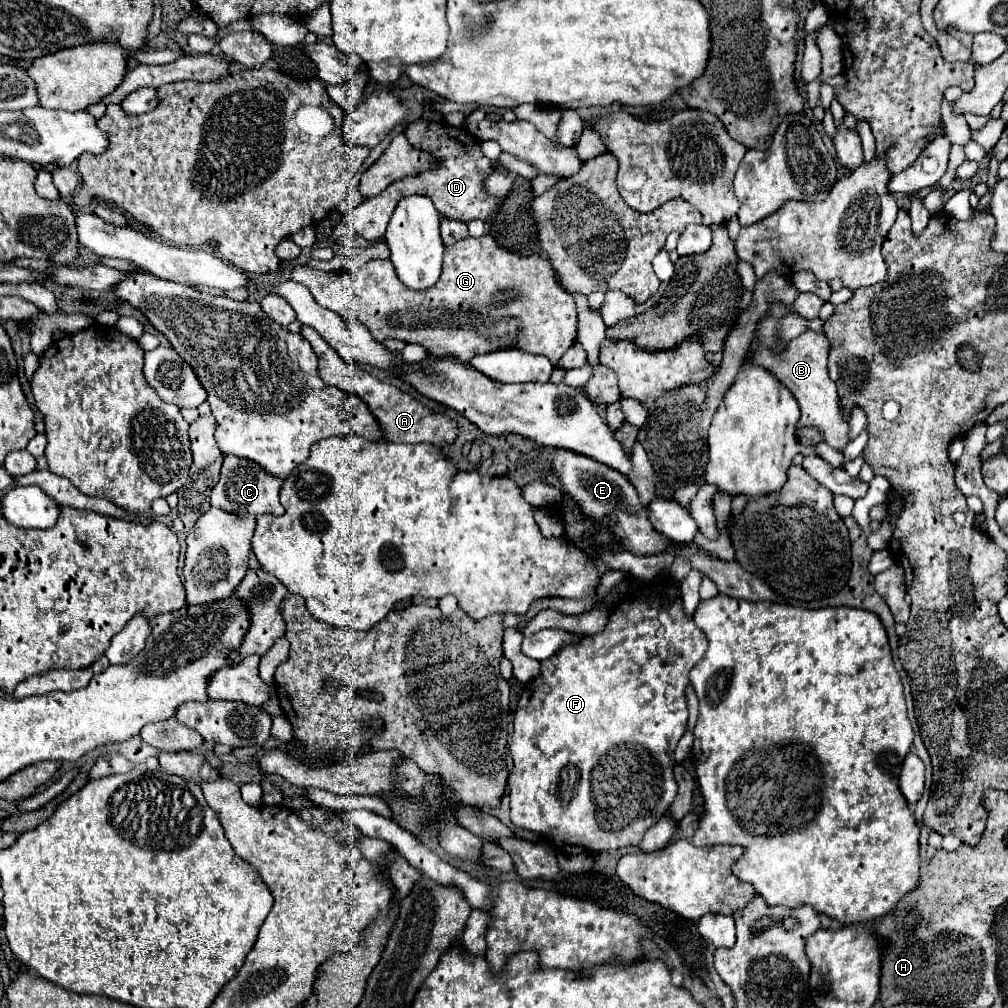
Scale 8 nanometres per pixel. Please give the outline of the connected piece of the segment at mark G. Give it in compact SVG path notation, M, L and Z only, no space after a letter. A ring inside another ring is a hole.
M467 236L459 242L455 242L453 246L445 246L445 254L443 254L443 272L441 272L441 278L439 282L433 286L433 288L425 288L425 290L411 290L411 288L405 288L403 282L399 282L397 274L395 274L395 268L391 264L391 260L369 260L365 266L361 266L359 270L355 272L321 272L321 270L313 270L309 266L295 266L291 270L291 278L299 284L305 284L311 292L311 296L315 298L315 302L339 316L343 316L347 322L361 322L369 328L369 332L373 334L373 338L377 342L385 340L385 338L397 338L397 340L403 340L403 342L415 342L415 344L421 344L429 350L429 354L433 356L453 356L457 360L463 360L463 362L469 362L473 356L477 354L487 354L487 352L495 352L495 350L501 350L501 348L517 348L517 350L523 350L523 352L531 352L531 354L543 354L551 360L551 364L557 368L561 356L575 344L575 338L577 338L577 306L573 302L573 298L563 292L559 288L559 284L555 282L553 278L553 268L549 264L547 258L543 258L541 254L529 254L529 256L523 256L519 252L509 252L505 248L499 248L497 242L493 238L473 238L473 236Z

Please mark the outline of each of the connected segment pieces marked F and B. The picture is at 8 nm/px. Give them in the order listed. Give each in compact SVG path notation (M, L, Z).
M649 592L649 600L627 600L623 602L607 622L607 628L601 634L587 636L579 644L569 644L557 650L549 660L541 662L541 674L533 678L525 688L517 702L515 720L513 720L513 738L511 738L511 758L513 770L509 774L509 800L511 800L511 822L517 828L531 830L547 836L557 848L563 852L615 852L623 846L639 846L643 834L657 824L659 816L663 816L675 794L677 782L673 778L673 753L679 738L687 728L687 704L685 704L685 686L689 684L689 670L705 656L707 652L707 636L701 628L695 626L691 616L683 614L681 600L665 602L663 598L655 598L655 592Z
M807 330L799 338L791 340L791 344L779 356L773 356L773 352L767 348L759 348L755 354L755 364L773 372L797 398L799 408L801 408L801 418L797 422L797 428L799 430L815 428L827 446L831 446L837 452L843 452L847 448L847 444L851 442L851 438L849 438L851 414L841 404L837 386L829 378L827 356L829 356L829 340L821 334L815 334L813 330Z

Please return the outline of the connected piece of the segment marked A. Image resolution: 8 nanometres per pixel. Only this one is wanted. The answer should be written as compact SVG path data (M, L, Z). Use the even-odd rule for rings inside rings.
M301 326L301 334L303 334L305 340L311 342L313 350L319 358L319 376L321 376L321 380L329 386L335 386L335 388L343 390L343 392L357 394L369 406L373 416L379 420L387 440L391 440L391 442L431 442L437 448L441 448L447 442L453 442L457 438L457 422L453 422L453 420L449 420L441 414L431 412L431 408L419 404L407 392L401 392L399 388L373 378L367 370L361 370L357 366L349 366L339 356L339 352L335 352L313 328Z

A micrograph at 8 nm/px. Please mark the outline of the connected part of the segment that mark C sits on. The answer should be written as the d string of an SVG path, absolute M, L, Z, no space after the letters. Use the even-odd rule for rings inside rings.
M225 456L219 482L215 484L215 488L211 492L211 506L223 508L225 512L235 512L235 516L255 516L255 518L263 516L263 514L283 516L285 510L279 502L281 484L283 484L283 480L269 476L255 462L241 460L235 456Z

